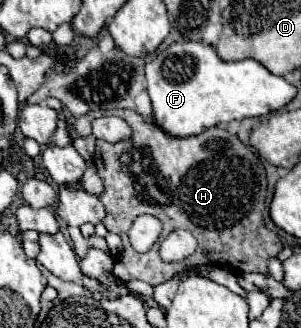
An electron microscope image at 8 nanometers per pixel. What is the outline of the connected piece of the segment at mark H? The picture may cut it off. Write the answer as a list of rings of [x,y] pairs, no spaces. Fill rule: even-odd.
[[[134,110],[88,112],[86,116],[80,116],[76,120],[76,124],[74,124],[76,132],[82,138],[90,136],[92,120],[98,118],[98,116],[120,116],[130,124],[130,128],[134,132],[132,140],[126,140],[126,142],[110,144],[110,142],[104,142],[104,140],[96,140],[96,154],[94,154],[94,164],[96,164],[98,176],[104,182],[104,192],[100,196],[100,200],[106,208],[104,226],[108,228],[108,232],[118,234],[122,238],[122,244],[124,244],[122,256],[118,256],[114,260],[114,274],[120,280],[144,280],[152,286],[158,286],[158,284],[164,284],[166,280],[170,280],[174,274],[184,272],[188,266],[198,266],[198,264],[224,266],[234,276],[242,276],[242,274],[248,274],[248,272],[268,274],[268,260],[278,256],[278,252],[282,250],[282,242],[274,232],[270,232],[264,226],[262,212],[264,212],[264,206],[266,206],[266,186],[268,184],[266,184],[264,166],[262,166],[256,152],[246,148],[238,140],[238,136],[234,136],[228,130],[218,128],[218,126],[208,128],[202,134],[190,136],[190,138],[168,136],[150,118],[142,118]],[[140,214],[156,216],[162,222],[160,238],[166,238],[176,228],[184,228],[184,230],[192,232],[198,240],[196,254],[192,254],[184,262],[166,264],[166,262],[160,260],[158,248],[152,248],[144,254],[136,252],[128,242],[128,230]]]

